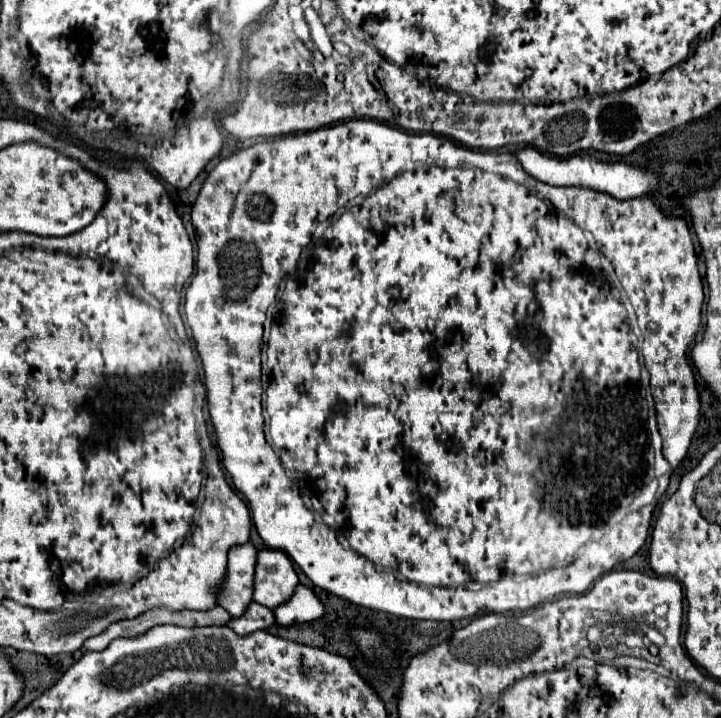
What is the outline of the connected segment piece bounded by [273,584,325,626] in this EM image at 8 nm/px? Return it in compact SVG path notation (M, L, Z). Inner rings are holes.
M301 584L295 588L293 596L285 604L273 608L275 622L281 626L289 626L293 622L295 624L311 622L315 618L321 618L323 612L325 612L325 608L319 602L319 598L309 588L305 588Z

